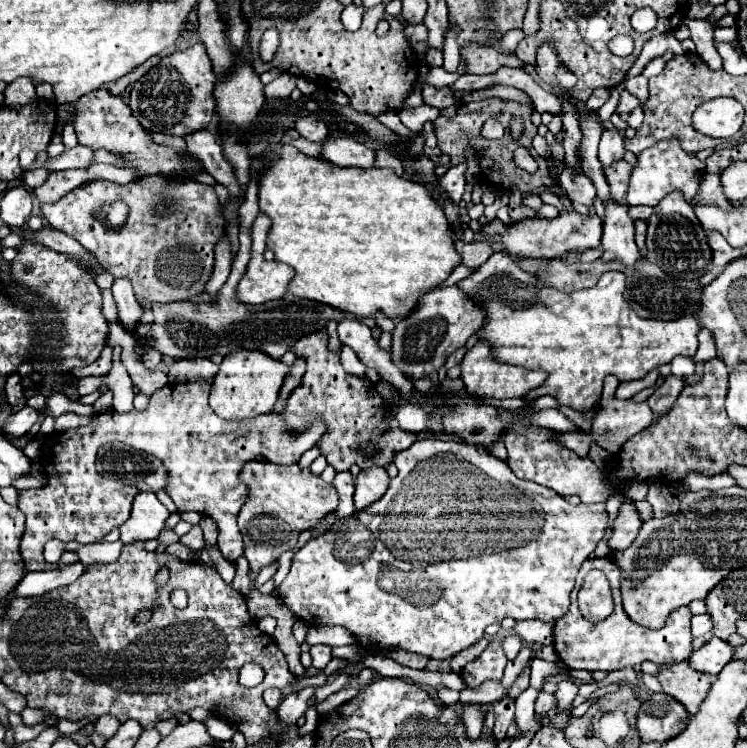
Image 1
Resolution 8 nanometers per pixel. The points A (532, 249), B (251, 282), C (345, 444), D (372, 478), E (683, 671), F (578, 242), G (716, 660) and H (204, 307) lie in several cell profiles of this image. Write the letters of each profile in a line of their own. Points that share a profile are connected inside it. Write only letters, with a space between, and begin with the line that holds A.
A F
B
C
D
E
G
H

